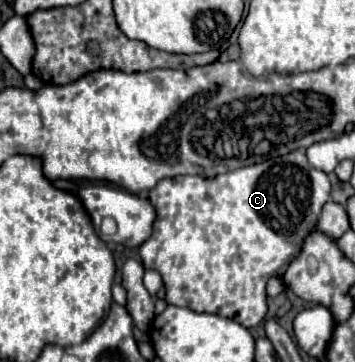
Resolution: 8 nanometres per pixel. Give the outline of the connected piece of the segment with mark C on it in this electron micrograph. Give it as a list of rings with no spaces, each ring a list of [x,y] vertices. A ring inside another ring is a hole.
[[[302,149],[278,159],[220,173],[218,177],[168,177],[148,193],[156,219],[150,239],[146,239],[140,247],[144,269],[154,269],[162,275],[166,303],[188,307],[196,313],[228,317],[248,329],[256,327],[264,321],[268,311],[266,281],[270,277],[282,277],[290,261],[298,257],[302,241],[316,227],[318,213],[328,201],[328,195],[330,181],[326,173],[310,167]]]

